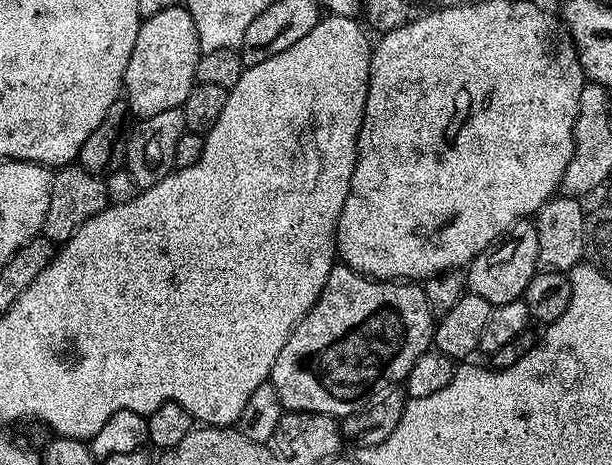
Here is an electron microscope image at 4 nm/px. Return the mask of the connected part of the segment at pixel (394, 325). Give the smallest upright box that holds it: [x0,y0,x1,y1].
[272,266,434,420]

